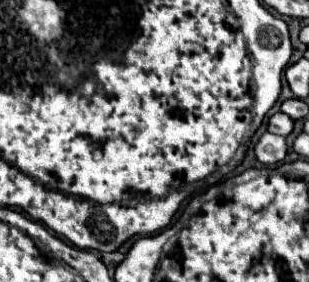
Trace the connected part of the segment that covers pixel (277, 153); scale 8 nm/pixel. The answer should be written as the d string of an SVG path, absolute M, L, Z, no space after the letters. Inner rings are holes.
M265 133L257 147L255 147L255 155L257 159L263 163L263 165L275 165L275 163L281 163L287 155L287 141L285 137L277 137L273 133Z

